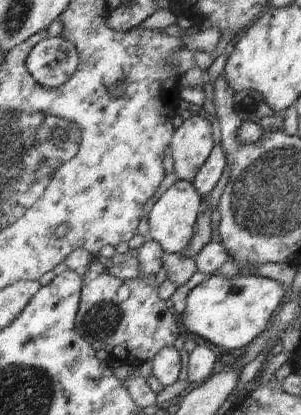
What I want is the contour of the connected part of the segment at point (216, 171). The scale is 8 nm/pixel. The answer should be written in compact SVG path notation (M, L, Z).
M215 144L208 160L199 168L195 176L193 187L200 195L200 198L207 199L212 190L217 186L226 166L226 157L222 150L222 144Z

